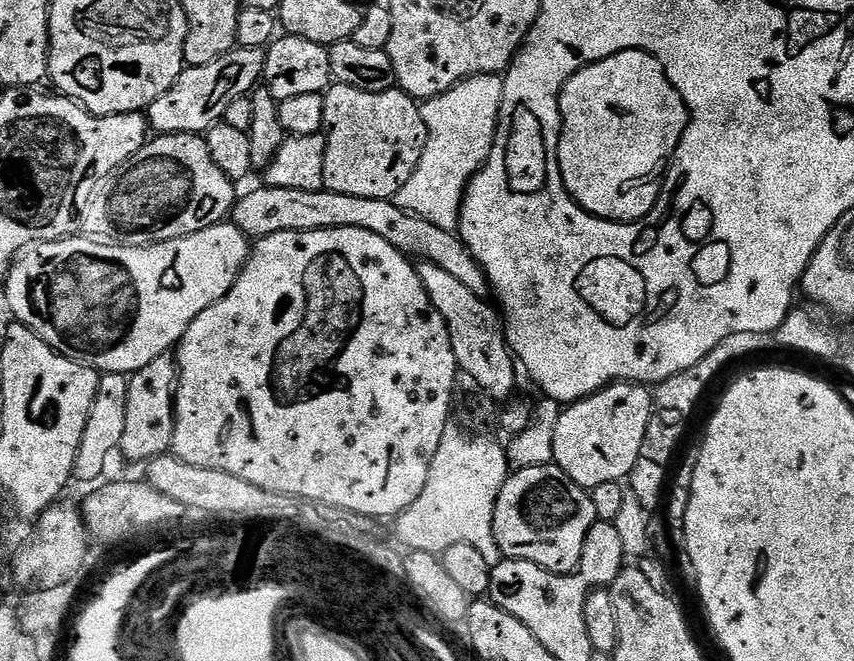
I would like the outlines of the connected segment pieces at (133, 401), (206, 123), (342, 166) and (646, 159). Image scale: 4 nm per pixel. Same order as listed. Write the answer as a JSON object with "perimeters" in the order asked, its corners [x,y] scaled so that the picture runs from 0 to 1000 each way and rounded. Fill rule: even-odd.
{"perimeters":[[[[200,537],[180,542],[176,554],[166,554],[166,560],[153,564],[148,596],[148,644],[139,676],[148,694],[172,699],[200,679],[206,643],[207,579],[206,548]]],[[[275,71],[270,79],[260,82],[260,88],[251,88],[251,94],[241,94],[241,100],[217,101],[215,110],[190,142],[176,162],[171,174],[177,198],[183,203],[203,206],[204,203],[242,203],[251,189],[259,186],[265,165],[274,148],[290,145],[306,126],[309,112],[309,88],[311,79],[307,73]]],[[[390,126],[388,132],[378,141],[379,148],[379,192],[382,201],[379,213],[382,215],[382,245],[379,247],[379,281],[386,290],[396,293],[415,293],[415,300],[447,300],[457,303],[464,298],[466,287],[471,287],[471,281],[475,281],[475,275],[480,275],[480,269],[485,263],[485,257],[489,251],[489,239],[494,239],[494,227],[499,221],[499,185],[492,171],[493,159],[482,147],[470,139],[467,132],[452,136],[447,142],[433,142],[429,136],[415,136],[415,130],[405,130],[404,127]]],[[[749,73],[728,76],[714,88],[686,98],[663,124],[656,144],[653,251],[660,286],[692,327],[738,339],[751,333],[773,297],[774,272],[787,245],[806,189],[806,162],[785,124],[775,94]]]]}

